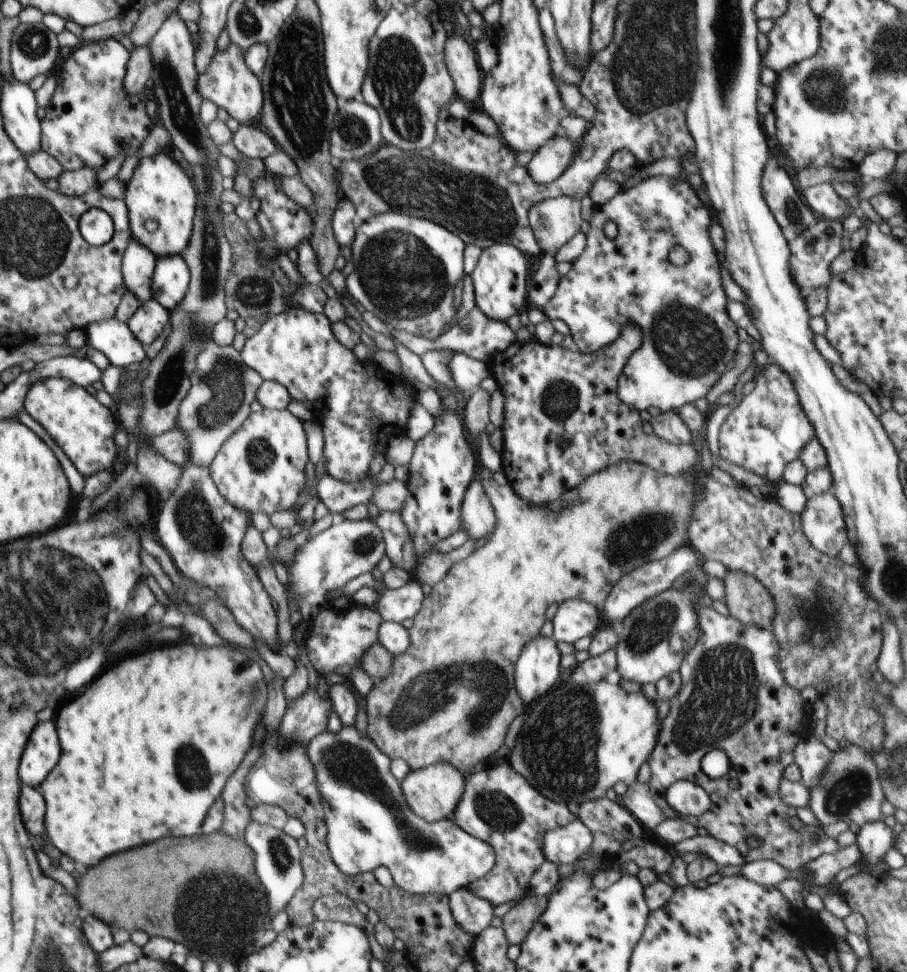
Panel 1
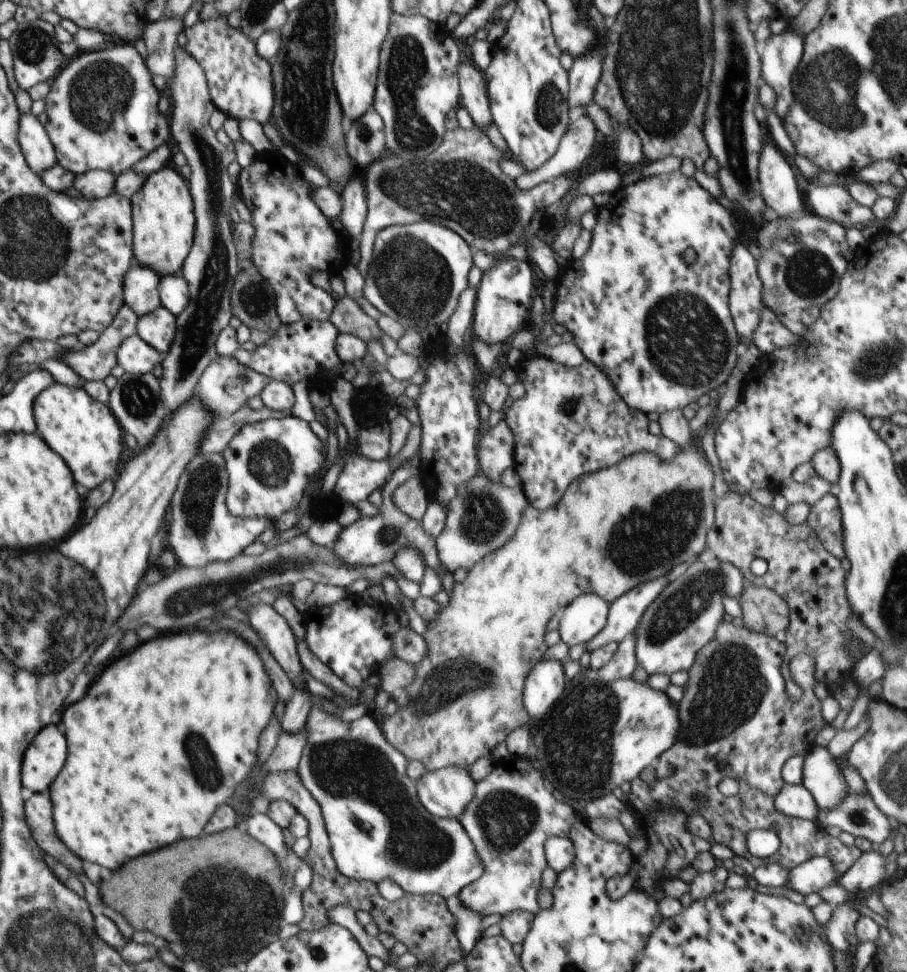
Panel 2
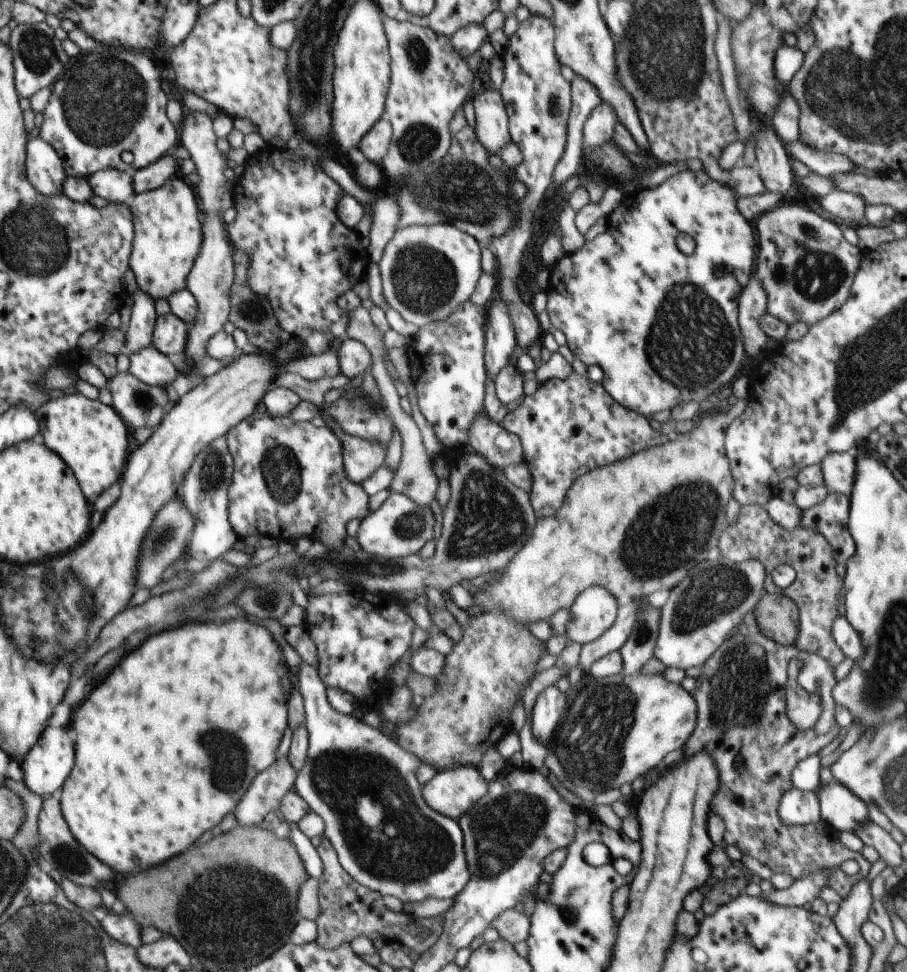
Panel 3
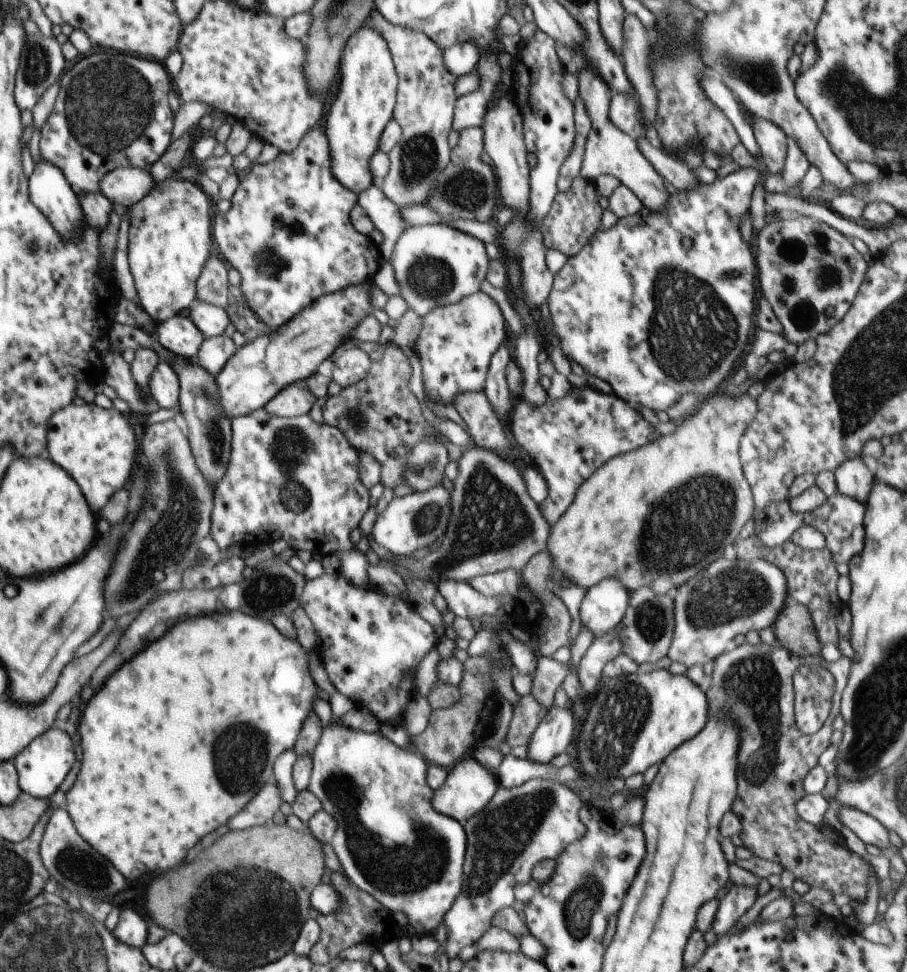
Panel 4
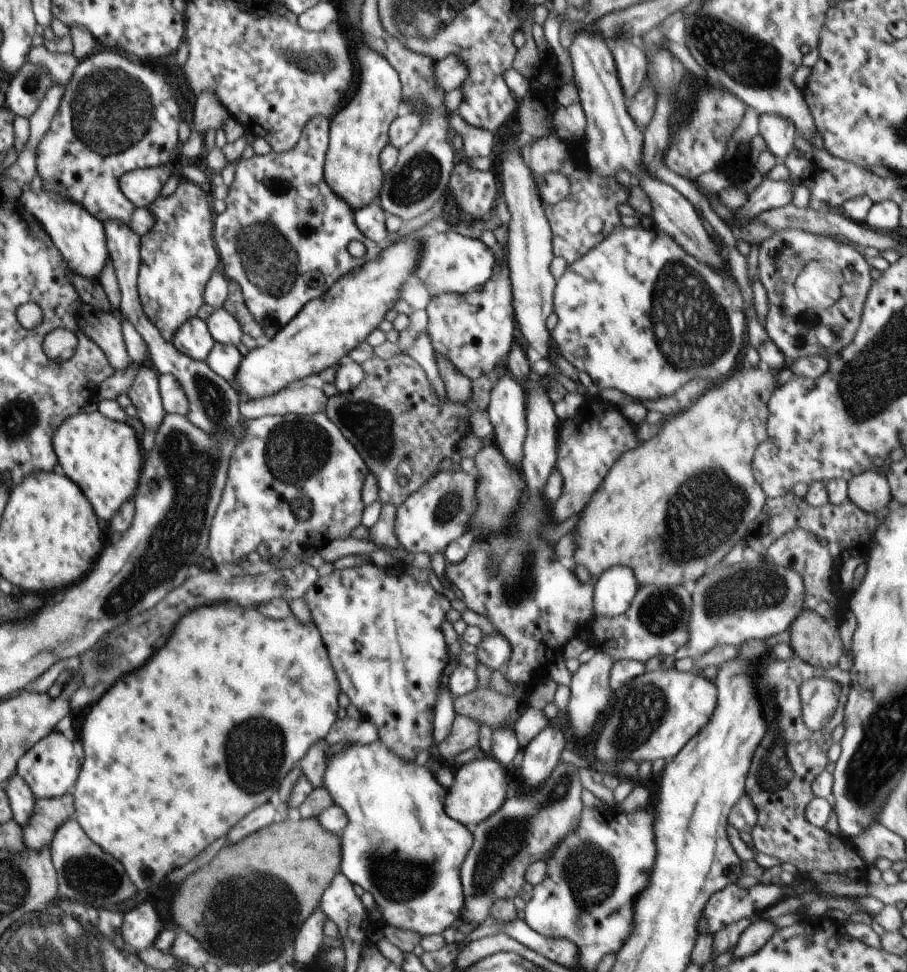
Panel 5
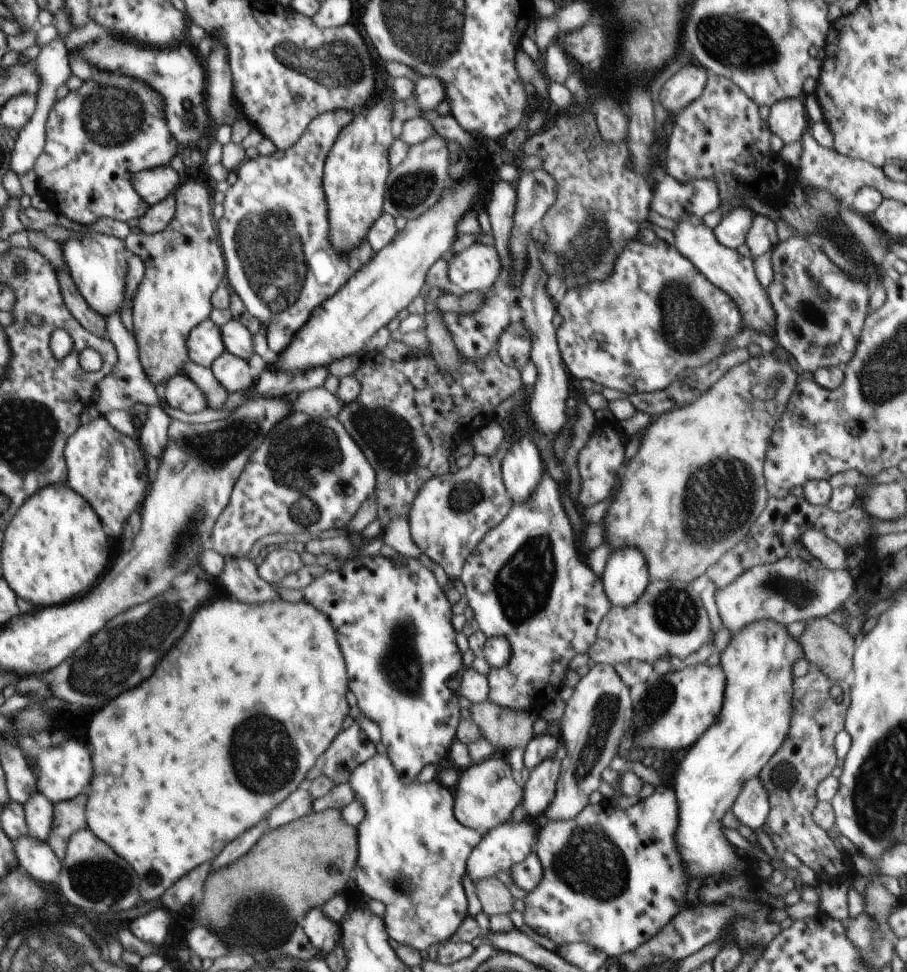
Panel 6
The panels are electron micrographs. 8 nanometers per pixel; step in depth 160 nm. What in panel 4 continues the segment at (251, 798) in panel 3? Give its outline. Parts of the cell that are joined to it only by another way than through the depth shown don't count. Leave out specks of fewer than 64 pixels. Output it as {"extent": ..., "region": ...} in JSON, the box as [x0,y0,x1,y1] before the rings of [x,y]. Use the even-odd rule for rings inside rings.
{"extent":[226,782,285,833],"region":[[[274,782],[272,785],[264,785],[260,792],[257,792],[254,798],[238,814],[235,814],[226,825],[230,833],[262,826],[272,822],[278,809],[285,809],[285,806],[280,798],[277,784]]]}

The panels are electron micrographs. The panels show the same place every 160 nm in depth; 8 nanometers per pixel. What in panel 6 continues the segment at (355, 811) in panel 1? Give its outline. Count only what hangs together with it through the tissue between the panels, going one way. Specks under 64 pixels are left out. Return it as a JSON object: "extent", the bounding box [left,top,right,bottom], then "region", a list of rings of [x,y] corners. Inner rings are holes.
{"extent":[348,753,483,952],"region":[[[376,753],[358,765],[349,775],[348,784],[354,789],[355,800],[365,808],[365,817],[356,827],[359,853],[352,874],[356,888],[366,898],[375,898],[384,903],[386,932],[398,944],[422,952],[428,951],[432,944],[448,941],[468,915],[462,876],[467,870],[468,857],[483,836],[456,820],[452,790],[435,780],[426,784],[418,780],[404,784],[393,762],[384,754]]]}

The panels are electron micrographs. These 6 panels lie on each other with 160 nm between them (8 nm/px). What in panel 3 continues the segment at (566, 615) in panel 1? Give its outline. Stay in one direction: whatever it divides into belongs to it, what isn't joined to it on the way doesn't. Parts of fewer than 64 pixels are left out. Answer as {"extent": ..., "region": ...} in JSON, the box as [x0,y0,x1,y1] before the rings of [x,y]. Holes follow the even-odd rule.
{"extent":[568,585,619,645],"region":[[[600,585],[583,590],[570,608],[568,638],[585,645],[602,636],[614,624],[619,606],[616,597]]]}

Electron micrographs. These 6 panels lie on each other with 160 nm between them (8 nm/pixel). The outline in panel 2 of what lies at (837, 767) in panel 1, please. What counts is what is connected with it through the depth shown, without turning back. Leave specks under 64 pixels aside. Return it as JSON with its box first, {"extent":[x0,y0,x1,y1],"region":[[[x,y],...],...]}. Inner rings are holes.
{"extent":[817,791,891,848],"region":[[[850,791],[839,807],[831,811],[820,810],[817,823],[823,828],[836,826],[854,838],[867,838],[876,848],[890,836],[891,831],[888,817],[867,792],[858,795]]]}

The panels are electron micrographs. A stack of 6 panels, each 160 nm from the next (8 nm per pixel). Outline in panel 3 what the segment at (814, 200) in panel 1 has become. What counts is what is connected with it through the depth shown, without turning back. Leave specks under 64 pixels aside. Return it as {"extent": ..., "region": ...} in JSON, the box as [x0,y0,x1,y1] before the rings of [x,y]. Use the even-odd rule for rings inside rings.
{"extent":[821,189,865,222],"region":[[[834,189],[821,198],[821,206],[842,222],[864,222],[865,200],[854,193]]]}

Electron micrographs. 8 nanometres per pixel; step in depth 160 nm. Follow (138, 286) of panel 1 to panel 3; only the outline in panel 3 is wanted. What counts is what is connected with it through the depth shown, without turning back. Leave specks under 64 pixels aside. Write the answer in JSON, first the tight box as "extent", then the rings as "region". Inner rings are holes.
{"extent":[125,290,157,353],"region":[[[138,290],[130,297],[132,314],[128,332],[125,334],[125,350],[137,353],[152,346],[153,330],[157,319],[155,300],[144,291]]]}

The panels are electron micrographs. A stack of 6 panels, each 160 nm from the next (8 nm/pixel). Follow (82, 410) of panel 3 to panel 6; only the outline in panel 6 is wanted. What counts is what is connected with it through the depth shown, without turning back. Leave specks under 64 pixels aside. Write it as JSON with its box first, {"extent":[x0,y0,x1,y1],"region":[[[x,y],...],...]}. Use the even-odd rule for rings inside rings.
{"extent":[66,416,150,536],"region":[[[104,416],[79,426],[71,436],[66,446],[66,461],[68,472],[67,486],[76,494],[82,495],[100,517],[101,523],[115,536],[120,536],[124,525],[133,512],[139,511],[150,488],[146,454],[132,437],[118,432]]]}

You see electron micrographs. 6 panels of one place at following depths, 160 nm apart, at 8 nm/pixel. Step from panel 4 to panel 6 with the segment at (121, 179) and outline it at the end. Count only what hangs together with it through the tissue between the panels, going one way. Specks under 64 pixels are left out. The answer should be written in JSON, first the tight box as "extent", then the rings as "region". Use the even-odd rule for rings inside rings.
{"extent":[131,165,180,205],"region":[[[169,165],[136,173],[131,178],[136,192],[149,205],[163,201],[170,193],[174,193],[178,182],[180,182],[178,172]]]}

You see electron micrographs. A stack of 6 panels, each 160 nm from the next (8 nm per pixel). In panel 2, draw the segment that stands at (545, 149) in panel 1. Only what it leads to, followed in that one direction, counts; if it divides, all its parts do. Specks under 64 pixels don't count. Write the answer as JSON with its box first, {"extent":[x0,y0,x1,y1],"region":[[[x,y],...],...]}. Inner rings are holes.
{"extent":[515,111,600,191],"region":[[[582,111],[571,112],[570,124],[564,133],[556,154],[540,168],[531,173],[523,173],[515,178],[515,183],[523,191],[530,190],[544,181],[551,181],[560,175],[576,172],[592,160],[594,144],[600,141],[600,134],[592,119]]]}

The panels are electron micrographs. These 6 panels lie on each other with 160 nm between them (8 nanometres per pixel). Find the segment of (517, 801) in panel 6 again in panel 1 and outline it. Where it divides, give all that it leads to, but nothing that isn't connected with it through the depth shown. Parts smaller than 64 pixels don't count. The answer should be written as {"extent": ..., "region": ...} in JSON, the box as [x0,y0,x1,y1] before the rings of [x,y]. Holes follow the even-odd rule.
{"extent":[401,762,466,823],"region":[[[439,762],[415,771],[411,770],[408,776],[403,778],[401,789],[413,812],[425,821],[433,823],[454,815],[465,789],[465,780],[466,776],[452,763]]]}

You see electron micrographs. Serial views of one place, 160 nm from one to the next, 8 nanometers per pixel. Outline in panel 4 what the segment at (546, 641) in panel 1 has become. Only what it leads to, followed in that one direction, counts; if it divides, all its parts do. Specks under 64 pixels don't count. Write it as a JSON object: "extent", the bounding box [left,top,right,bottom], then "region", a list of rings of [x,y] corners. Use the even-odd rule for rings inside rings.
{"extent":[528,706,574,764],"region":[[[552,706],[536,727],[528,747],[528,760],[548,764],[558,754],[565,752],[574,738],[574,718],[568,708]]]}

